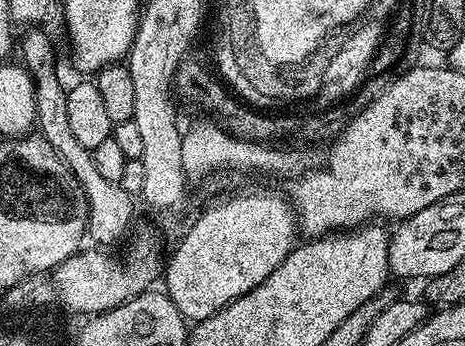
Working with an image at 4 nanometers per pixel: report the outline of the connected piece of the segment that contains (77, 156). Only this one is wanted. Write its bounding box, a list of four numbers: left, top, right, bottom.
[21,29,136,249]

